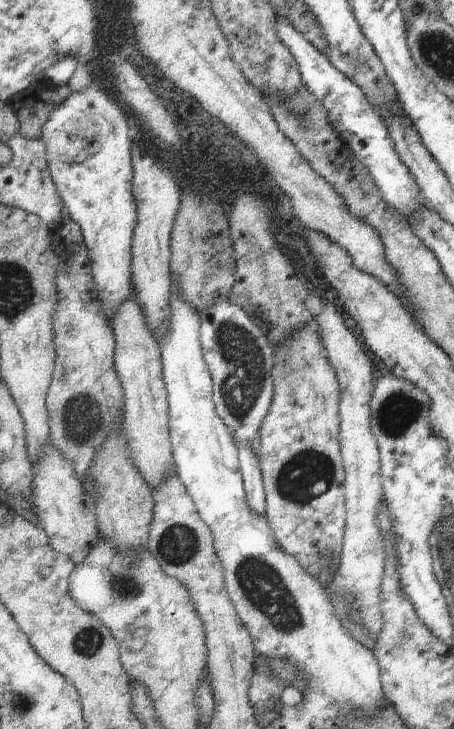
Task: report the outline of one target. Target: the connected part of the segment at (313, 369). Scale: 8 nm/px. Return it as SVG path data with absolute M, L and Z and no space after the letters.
M307 324L296 328L292 336L288 336L288 340L275 346L273 392L272 405L262 420L262 426L258 430L260 438L255 447L265 491L265 516L280 548L296 556L300 566L304 566L304 570L312 574L324 587L332 574L330 570L324 572L322 566L328 566L330 562L334 570L339 568L347 518L343 488L345 474L339 444L340 388L334 368L324 356L321 338L310 330Z

